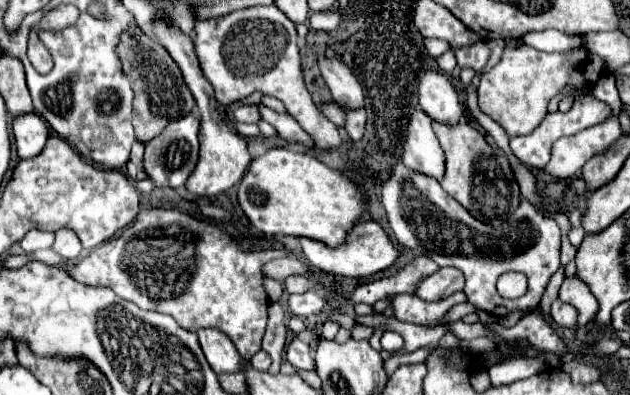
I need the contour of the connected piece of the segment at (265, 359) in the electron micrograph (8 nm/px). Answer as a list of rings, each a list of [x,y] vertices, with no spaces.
[[[261,349],[259,353],[255,353],[255,355],[253,355],[251,363],[253,363],[253,367],[255,367],[257,371],[267,371],[267,369],[269,369],[269,365],[271,365],[271,357]]]

